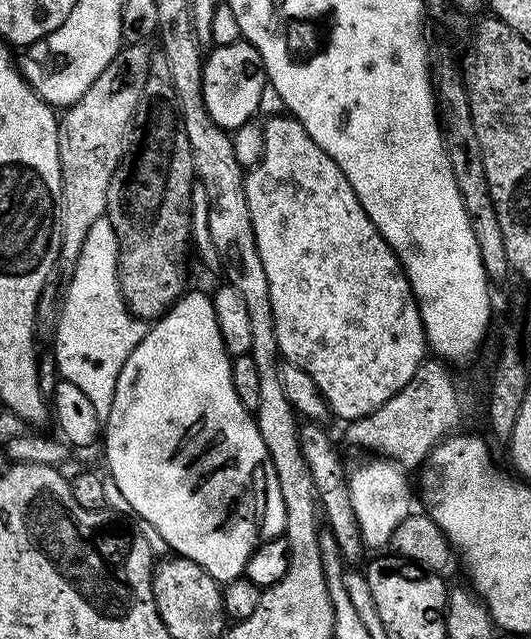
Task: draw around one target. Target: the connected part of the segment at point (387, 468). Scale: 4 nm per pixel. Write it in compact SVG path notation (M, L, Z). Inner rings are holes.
M380 456L367 458L367 461L357 465L348 473L349 495L351 496L352 511L355 512L359 524L360 536L366 547L370 549L385 546L394 534L395 528L412 513L411 502L415 496L411 494L411 486L406 471L397 463Z

